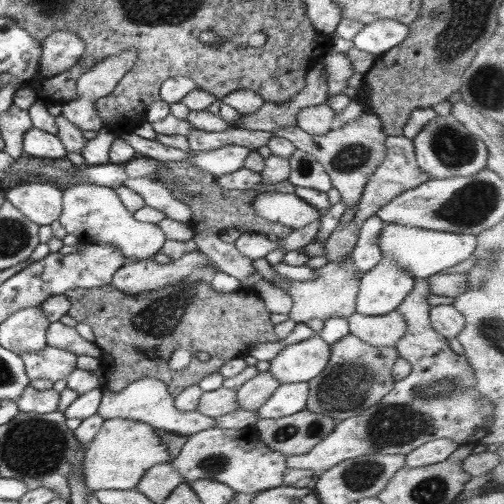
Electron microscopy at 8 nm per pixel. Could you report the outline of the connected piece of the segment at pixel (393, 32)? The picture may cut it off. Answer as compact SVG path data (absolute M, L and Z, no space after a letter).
M379 18L364 24L351 40L354 48L373 55L381 55L398 46L409 35L409 27L391 18Z

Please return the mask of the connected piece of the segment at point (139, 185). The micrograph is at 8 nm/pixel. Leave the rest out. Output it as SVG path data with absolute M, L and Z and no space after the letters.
M128 177L123 185L140 194L146 205L163 212L168 218L190 223L192 216L190 207L174 198L164 183L150 177Z

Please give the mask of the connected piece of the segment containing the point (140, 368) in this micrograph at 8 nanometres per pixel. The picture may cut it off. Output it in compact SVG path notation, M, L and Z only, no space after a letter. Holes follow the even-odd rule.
M187 278L160 290L139 292L138 295L126 295L110 283L96 288L66 289L63 296L72 305L67 314L92 328L95 337L93 343L102 352L99 359L106 377L103 389L110 392L122 392L135 381L149 377L164 382L169 394L175 399L185 388L199 385L208 374L219 373L219 369L230 359L245 356L251 345L279 341L270 319L271 314L254 291L239 289L234 292L218 292L214 290L209 278ZM178 349L190 351L194 357L192 364L182 371L174 371L168 365L172 353ZM197 352L208 352L210 358L200 362L195 358Z

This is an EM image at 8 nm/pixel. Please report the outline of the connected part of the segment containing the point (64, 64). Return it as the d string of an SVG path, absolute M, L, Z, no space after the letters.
M57 30L42 42L39 76L42 78L68 71L81 58L85 46L82 39L69 30Z

